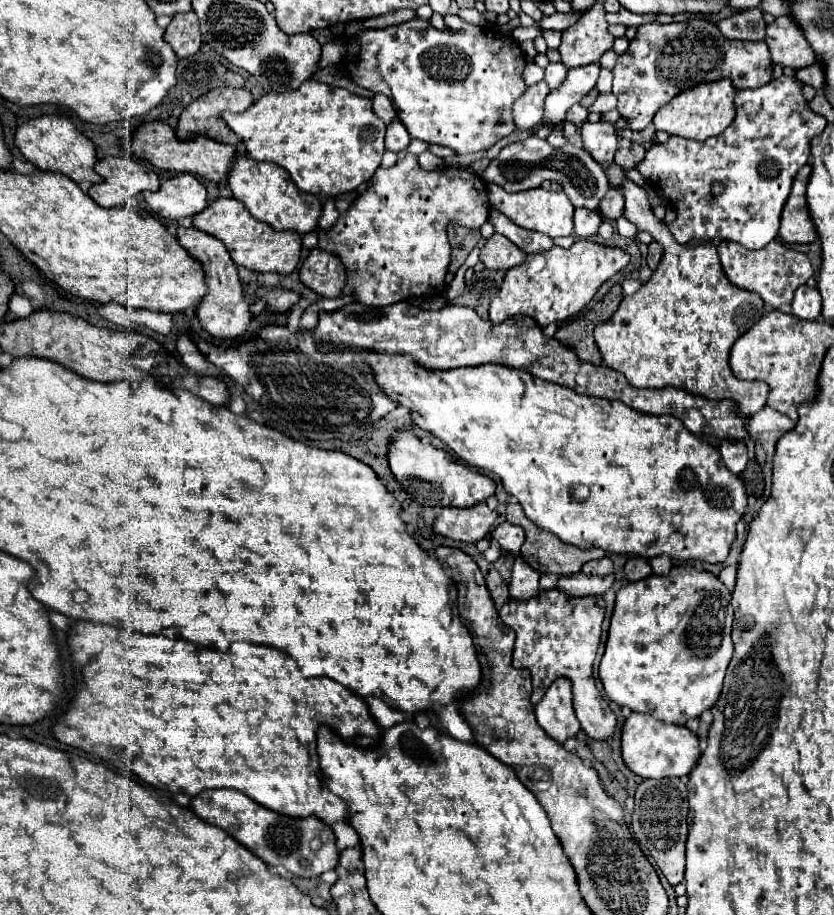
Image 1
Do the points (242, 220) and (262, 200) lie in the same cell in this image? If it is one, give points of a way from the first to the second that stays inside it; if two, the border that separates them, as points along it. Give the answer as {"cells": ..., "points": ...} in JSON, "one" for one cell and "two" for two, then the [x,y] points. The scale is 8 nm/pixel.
{"cells":"two","points":[[234,197],[239,202],[242,202],[243,206],[257,220],[269,224],[271,228],[279,232],[292,230],[302,235]]}

